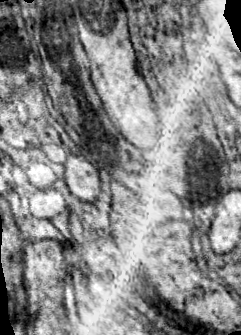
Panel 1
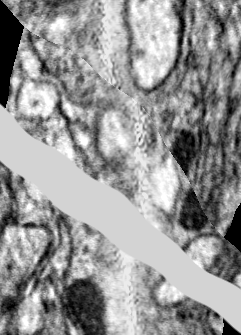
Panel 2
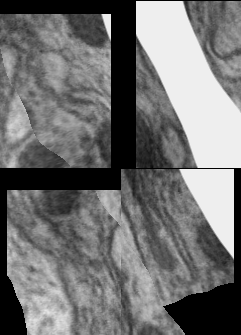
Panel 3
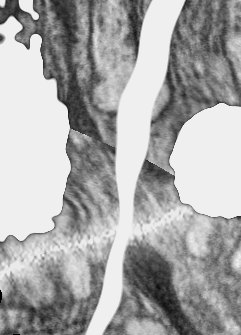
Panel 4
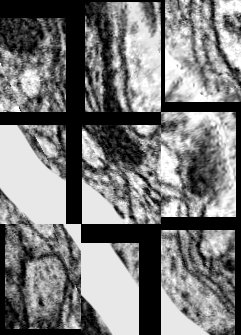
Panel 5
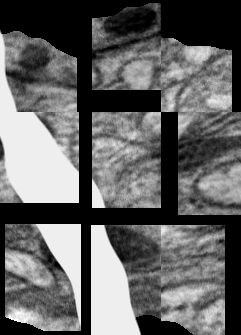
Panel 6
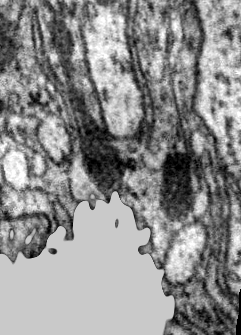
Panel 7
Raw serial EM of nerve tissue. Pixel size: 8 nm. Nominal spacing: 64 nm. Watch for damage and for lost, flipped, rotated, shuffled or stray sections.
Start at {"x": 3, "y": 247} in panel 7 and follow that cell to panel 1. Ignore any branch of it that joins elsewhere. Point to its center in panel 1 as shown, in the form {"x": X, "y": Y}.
{"x": 49, "y": 332}

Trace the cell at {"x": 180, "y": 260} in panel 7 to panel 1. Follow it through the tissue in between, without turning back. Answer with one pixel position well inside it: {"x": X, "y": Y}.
{"x": 232, "y": 214}

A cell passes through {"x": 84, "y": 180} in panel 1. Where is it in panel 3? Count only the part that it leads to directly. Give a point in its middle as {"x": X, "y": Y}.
{"x": 173, "y": 150}

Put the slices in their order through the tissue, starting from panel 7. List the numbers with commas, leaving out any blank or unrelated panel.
7, 3, 4, 2, 5, 6, 1

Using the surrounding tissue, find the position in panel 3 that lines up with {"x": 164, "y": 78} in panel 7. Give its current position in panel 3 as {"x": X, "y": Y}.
{"x": 102, "y": 282}

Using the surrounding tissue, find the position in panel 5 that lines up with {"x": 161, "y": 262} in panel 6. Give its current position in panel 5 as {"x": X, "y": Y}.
{"x": 206, "y": 74}

